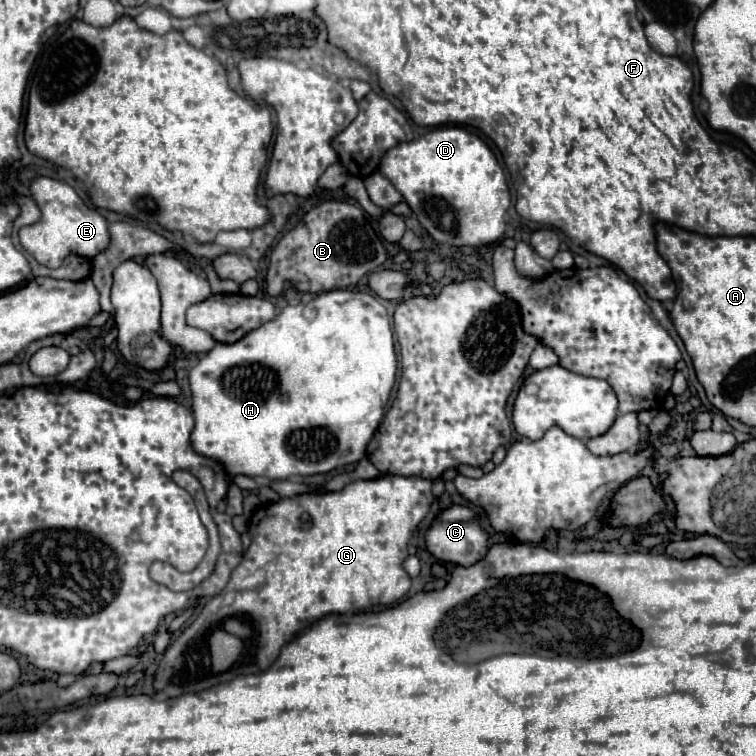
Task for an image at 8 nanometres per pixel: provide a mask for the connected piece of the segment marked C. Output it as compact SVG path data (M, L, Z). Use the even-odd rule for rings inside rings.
M453 506L441 512L441 516L429 526L429 530L425 532L425 544L439 562L469 566L469 560L471 564L475 564L487 552L487 532L481 528L477 516L469 508ZM469 550L471 550L471 558L469 558Z

